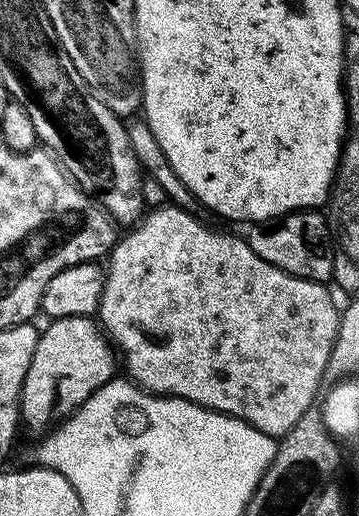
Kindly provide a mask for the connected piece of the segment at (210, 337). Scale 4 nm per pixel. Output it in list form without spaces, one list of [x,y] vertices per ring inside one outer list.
[[[167,206],[165,208],[155,208],[147,211],[137,224],[129,229],[130,232],[121,237],[115,243],[114,247],[108,253],[108,261],[104,268],[104,279],[102,282],[102,297],[98,299],[97,319],[100,321],[101,327],[104,329],[107,337],[112,341],[115,349],[120,353],[120,360],[126,363],[125,375],[129,377],[133,383],[137,384],[145,392],[152,392],[156,396],[178,396],[182,400],[187,400],[193,404],[199,404],[202,408],[210,408],[214,412],[223,412],[226,416],[235,416],[238,420],[242,420],[246,424],[251,424],[256,430],[265,432],[268,436],[281,438],[288,434],[288,430],[292,430],[292,426],[296,422],[300,422],[300,418],[307,412],[309,408],[315,407],[314,395],[318,392],[318,383],[322,380],[322,375],[326,372],[326,363],[329,365],[332,360],[335,343],[338,339],[338,322],[340,319],[340,308],[334,305],[334,300],[330,297],[329,287],[326,284],[317,284],[311,280],[304,278],[296,278],[292,274],[288,274],[284,270],[280,270],[276,266],[272,266],[268,262],[264,262],[264,258],[260,258],[246,245],[245,239],[241,235],[233,236],[230,232],[221,232],[218,228],[209,228],[206,224],[198,221],[199,217],[193,212],[187,212],[186,209],[177,206]]]

